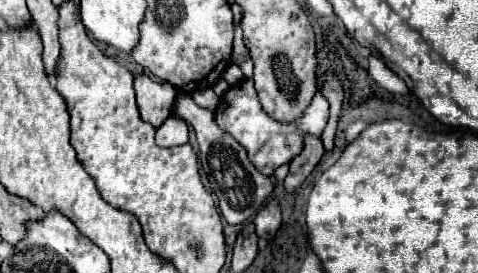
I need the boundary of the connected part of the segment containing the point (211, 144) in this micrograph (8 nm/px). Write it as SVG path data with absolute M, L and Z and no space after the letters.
M178 93L172 103L170 115L178 117L194 127L198 147L200 147L198 157L200 157L204 173L208 175L210 187L218 197L218 207L220 207L224 219L230 225L240 225L240 223L250 221L258 213L258 209L264 205L264 201L272 195L272 189L274 189L272 179L262 175L256 167L252 167L244 149L232 137L228 137L228 133L220 131L220 127L214 121L214 113L210 109L198 107L190 95Z

